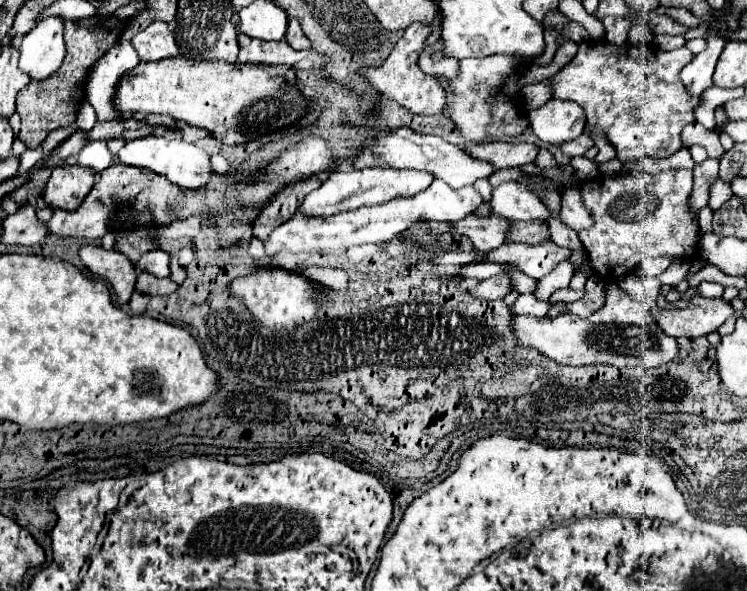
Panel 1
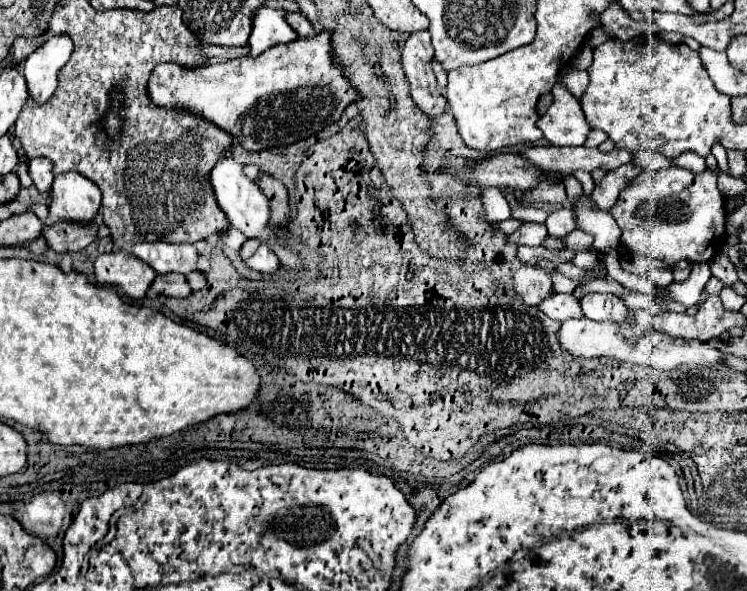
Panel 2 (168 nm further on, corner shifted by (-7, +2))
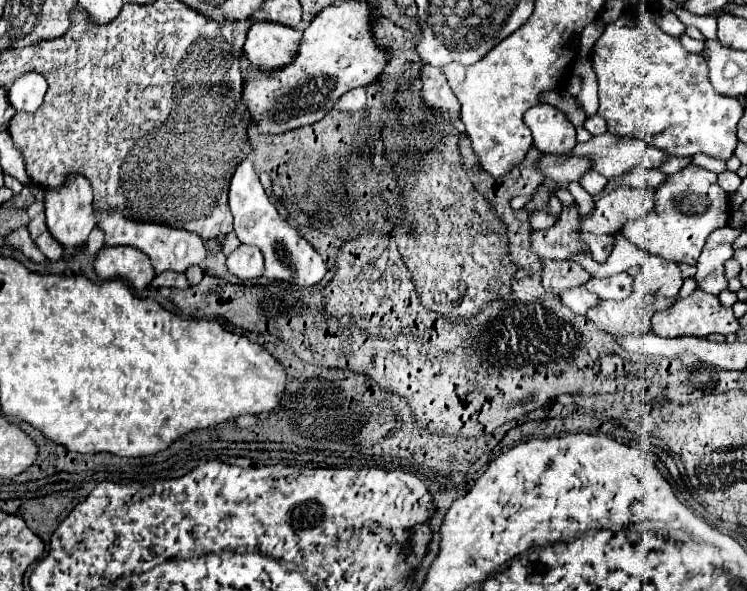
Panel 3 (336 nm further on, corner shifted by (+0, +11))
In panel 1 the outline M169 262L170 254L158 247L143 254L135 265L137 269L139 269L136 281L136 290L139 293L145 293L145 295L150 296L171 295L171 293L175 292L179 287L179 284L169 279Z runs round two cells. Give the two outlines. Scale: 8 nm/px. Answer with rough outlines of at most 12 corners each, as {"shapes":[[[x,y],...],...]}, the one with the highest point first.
{"shapes":[[[157,247],[135,266],[155,277],[169,278],[170,254]],[[138,271],[136,290],[171,295],[179,284]]]}

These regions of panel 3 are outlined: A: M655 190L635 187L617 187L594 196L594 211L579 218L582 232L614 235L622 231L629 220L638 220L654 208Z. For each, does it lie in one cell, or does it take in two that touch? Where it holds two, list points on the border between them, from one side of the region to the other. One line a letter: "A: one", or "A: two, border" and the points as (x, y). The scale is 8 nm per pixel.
A: one

